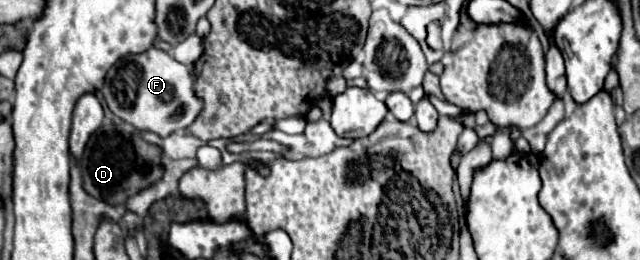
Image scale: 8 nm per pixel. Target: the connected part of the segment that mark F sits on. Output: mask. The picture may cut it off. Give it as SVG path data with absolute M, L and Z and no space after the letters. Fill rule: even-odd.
M149 49L139 55L127 55L107 73L103 97L109 109L139 131L155 131L161 137L183 131L201 111L201 101L193 91L195 73L191 67L175 61L161 49Z

